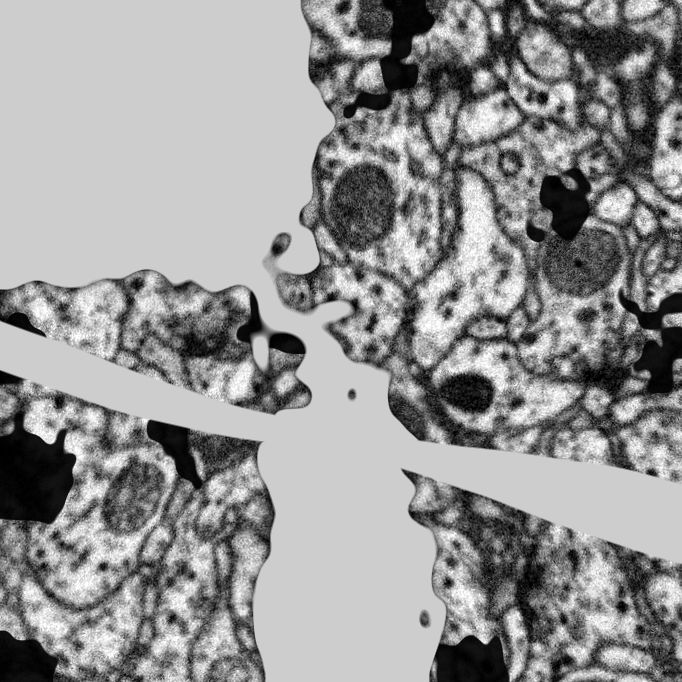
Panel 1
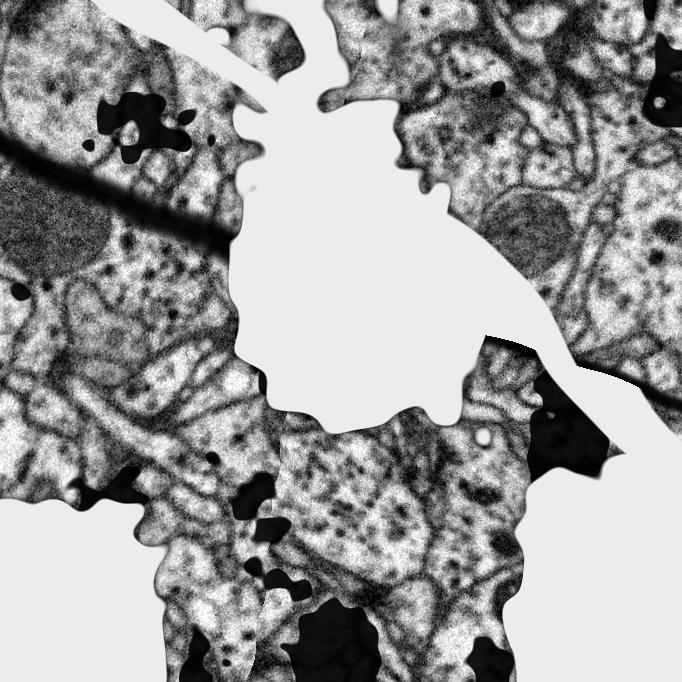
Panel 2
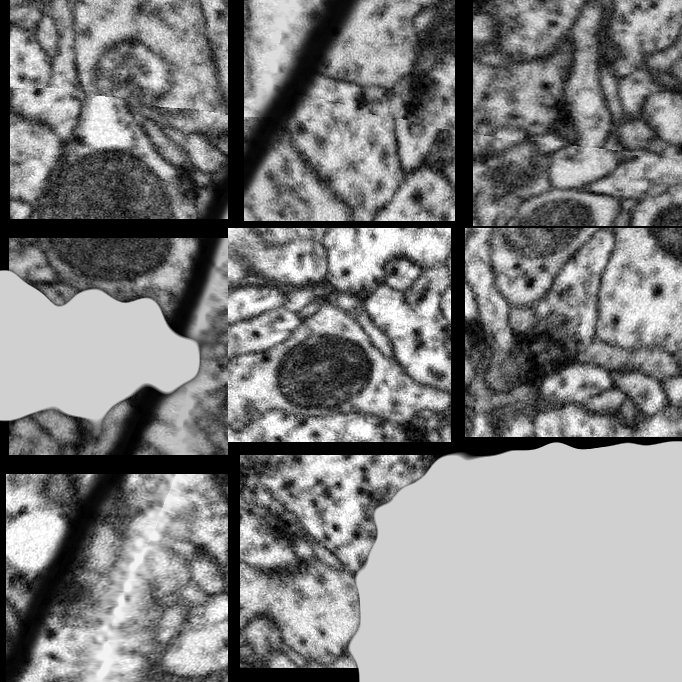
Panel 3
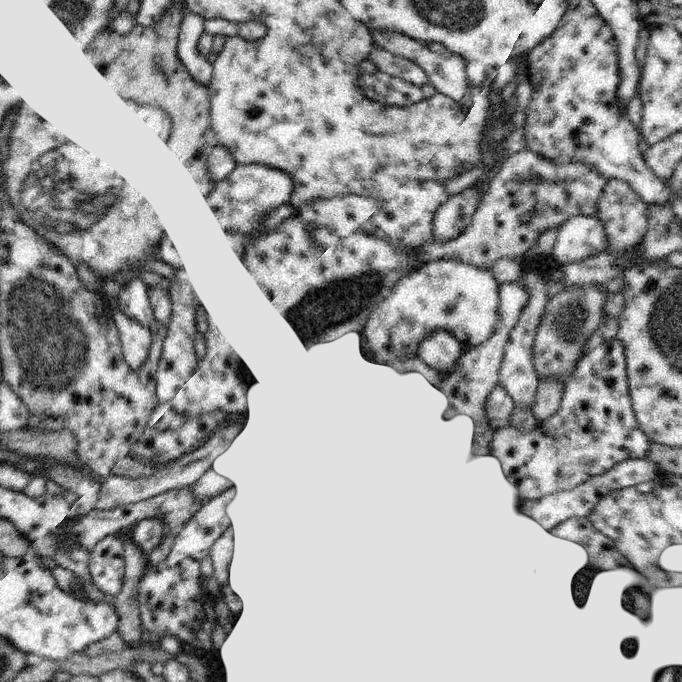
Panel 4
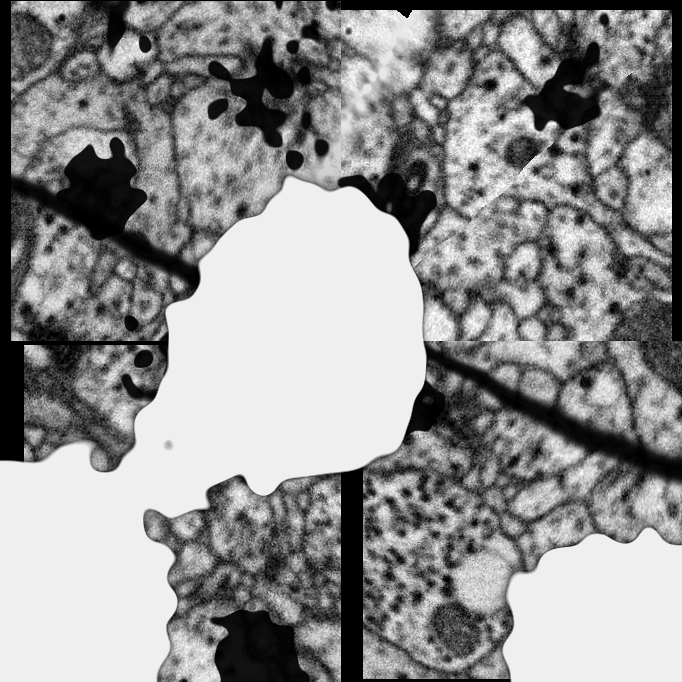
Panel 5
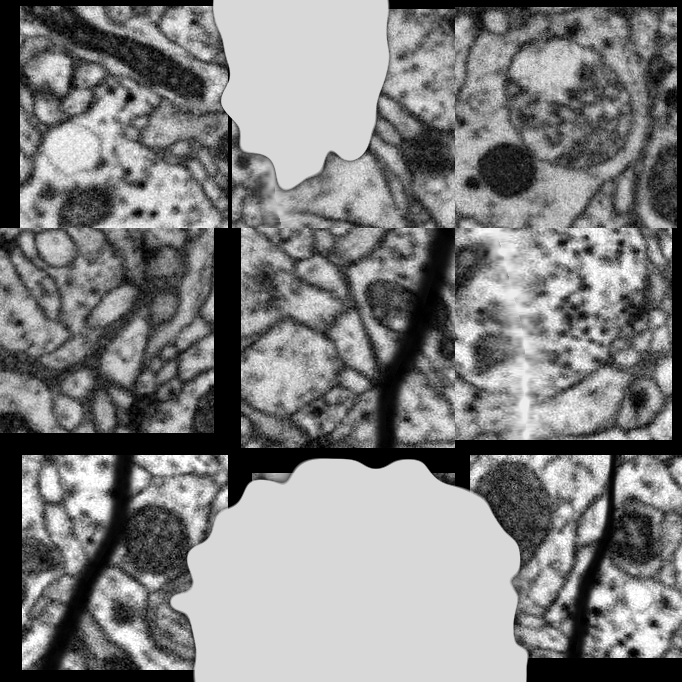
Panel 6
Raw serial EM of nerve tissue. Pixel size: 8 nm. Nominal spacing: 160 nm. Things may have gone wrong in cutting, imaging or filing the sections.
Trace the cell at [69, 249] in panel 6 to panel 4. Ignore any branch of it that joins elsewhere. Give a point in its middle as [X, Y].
[135, 342]

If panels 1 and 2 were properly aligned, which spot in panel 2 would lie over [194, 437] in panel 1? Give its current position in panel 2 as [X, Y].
[103, 433]

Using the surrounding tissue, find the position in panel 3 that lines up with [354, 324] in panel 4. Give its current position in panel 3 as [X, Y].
[318, 238]

